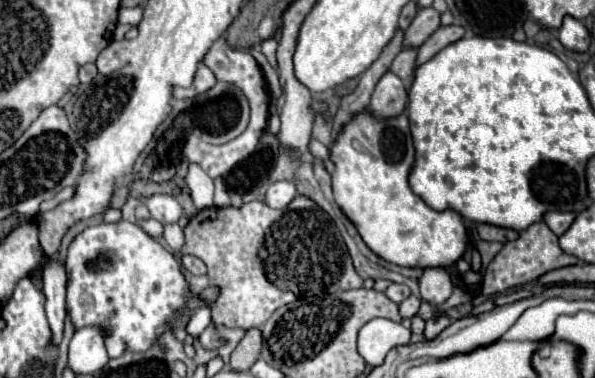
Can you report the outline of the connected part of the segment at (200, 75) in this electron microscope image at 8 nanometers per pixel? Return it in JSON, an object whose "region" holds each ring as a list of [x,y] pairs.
{"region":[[[200,63],[198,69],[196,69],[194,83],[192,83],[192,85],[194,85],[194,93],[190,93],[190,97],[198,97],[198,95],[202,95],[202,93],[208,91],[214,83],[216,83],[214,73],[212,73],[204,63]]]}

